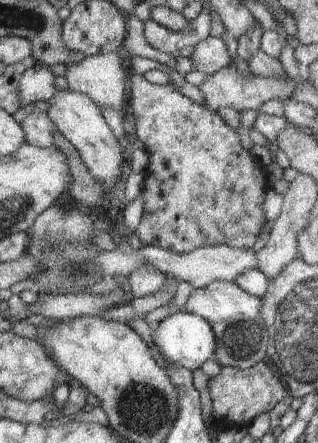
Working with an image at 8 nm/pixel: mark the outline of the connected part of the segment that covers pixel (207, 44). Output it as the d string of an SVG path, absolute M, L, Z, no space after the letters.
M209 36L200 41L188 58L194 69L205 75L211 75L225 66L232 65L225 42L218 36Z

